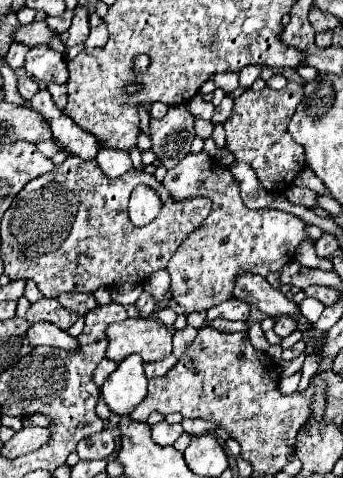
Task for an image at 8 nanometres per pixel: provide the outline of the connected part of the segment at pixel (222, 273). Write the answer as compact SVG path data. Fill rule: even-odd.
M206 152L188 154L176 168L168 170L164 188L176 202L184 202L196 196L210 198L214 208L202 226L192 232L168 262L168 274L172 278L174 300L190 314L210 310L212 306L232 298L234 278L238 270L250 270L266 278L270 272L278 272L292 260L300 242L310 240L306 222L272 208L248 210L242 204L238 182L228 168L218 166Z

